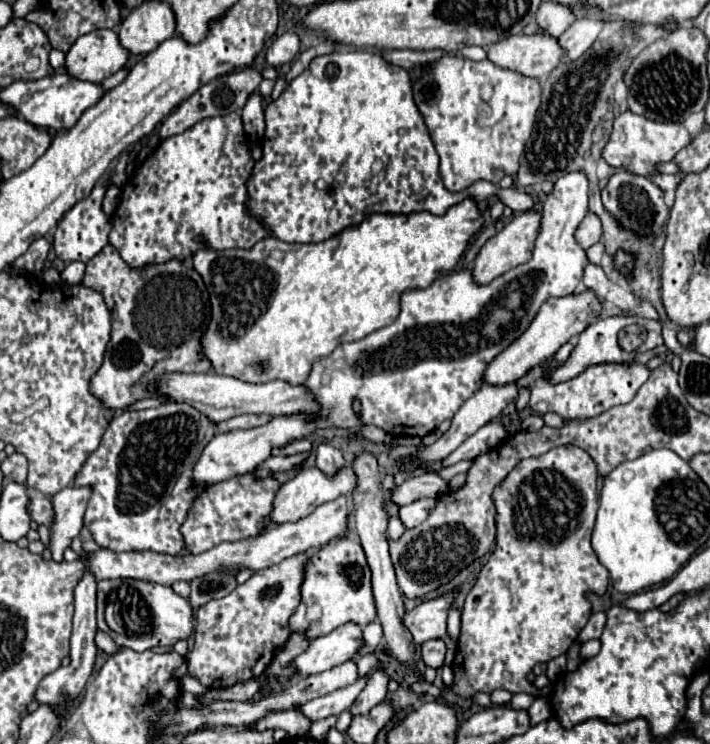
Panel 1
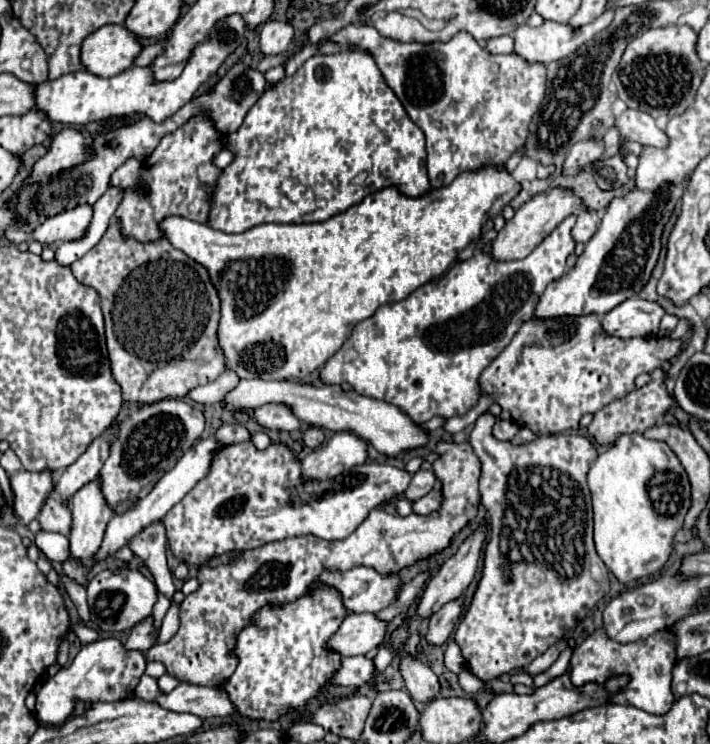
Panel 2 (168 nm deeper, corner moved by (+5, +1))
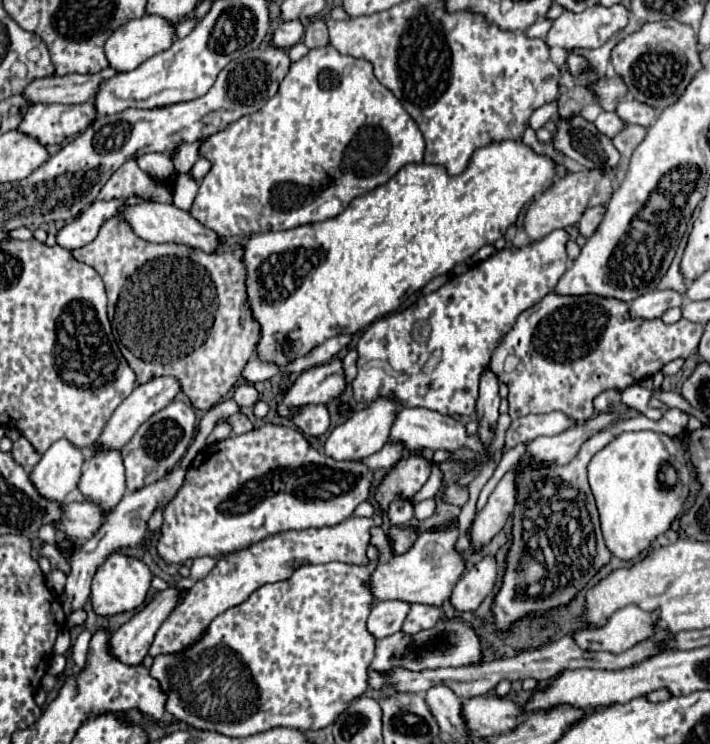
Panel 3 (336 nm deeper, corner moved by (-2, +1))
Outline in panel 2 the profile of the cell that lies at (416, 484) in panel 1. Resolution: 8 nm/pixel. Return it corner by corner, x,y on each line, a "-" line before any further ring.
250,441
238,445
226,445
212,463
210,473
198,481
198,485
166,513
162,519
166,525
168,545
174,557
188,565
200,565
212,555
220,555
232,549
256,549
270,541
282,541
296,535
316,535
326,541
340,541
348,537
370,513
370,509
380,507
384,501
390,503
402,495
410,485
412,475
404,469
392,465
356,465
332,481
322,483
302,483
300,481
300,461
294,459
286,445
272,443
266,451
258,451

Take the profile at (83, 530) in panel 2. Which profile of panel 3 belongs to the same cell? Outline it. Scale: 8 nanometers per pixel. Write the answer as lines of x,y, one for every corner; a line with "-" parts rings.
95,443
95,453
83,465
81,493
85,499
99,501
101,509
113,509
125,495
125,467
119,449
105,449

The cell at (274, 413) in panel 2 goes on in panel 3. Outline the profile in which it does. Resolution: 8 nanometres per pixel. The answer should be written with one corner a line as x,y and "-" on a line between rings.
331,359
325,365
317,365
313,369
303,371
289,393
279,403
279,415
293,417
303,405
309,403
329,403
337,399
347,387
343,361

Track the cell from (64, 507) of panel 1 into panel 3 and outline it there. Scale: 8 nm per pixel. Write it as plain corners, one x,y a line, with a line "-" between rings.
153,377
147,383
141,383
133,389
133,393
115,409
115,413
111,415
109,423
105,425
105,431
101,433
101,443
109,449
121,449
131,437
133,433
157,411
161,411
165,405
169,405
177,393
181,391
181,383
175,377

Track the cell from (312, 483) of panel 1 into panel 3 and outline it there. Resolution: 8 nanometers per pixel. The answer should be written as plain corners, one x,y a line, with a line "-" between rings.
377,397
371,405
367,405
361,411
353,411
351,417
341,423
339,427
335,427
331,431
331,435
325,441
325,455
337,459
337,461
359,461
363,457
369,457
373,453
377,453
385,441
389,441
389,429
393,427
393,417
397,417
397,409
399,403
391,397

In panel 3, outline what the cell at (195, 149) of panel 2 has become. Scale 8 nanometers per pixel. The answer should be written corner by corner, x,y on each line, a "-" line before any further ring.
201,141
185,143
185,145
179,147
179,151
177,151
175,157
173,157
173,163
175,163
177,173
187,173
187,171
191,171
191,167
195,165
195,161
199,159
199,145
201,145

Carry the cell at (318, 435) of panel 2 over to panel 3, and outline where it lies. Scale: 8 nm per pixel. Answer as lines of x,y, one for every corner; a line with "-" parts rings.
305,405
299,409
297,415
291,417
291,421
305,433
319,437
329,427
329,411
325,405

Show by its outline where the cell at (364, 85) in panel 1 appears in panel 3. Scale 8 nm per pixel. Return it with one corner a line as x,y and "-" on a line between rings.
325,45
311,49
303,59
293,63
275,97
257,113
233,121
233,125
201,143
199,155
211,163
211,169
199,185
191,215
225,239
245,239
249,233
281,231
325,221
337,217
353,197
389,181
403,165
423,161
423,151
425,141
419,127
397,97
377,81
373,65
363,59
341,55
331,45

